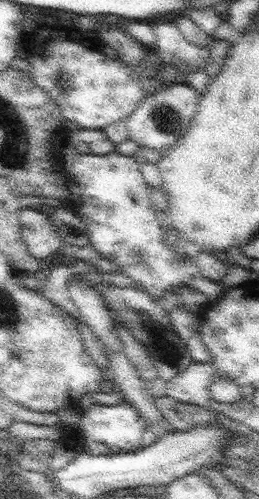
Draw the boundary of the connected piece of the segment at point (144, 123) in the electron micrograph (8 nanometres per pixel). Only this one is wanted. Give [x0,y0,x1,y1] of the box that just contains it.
[125,82,201,156]

